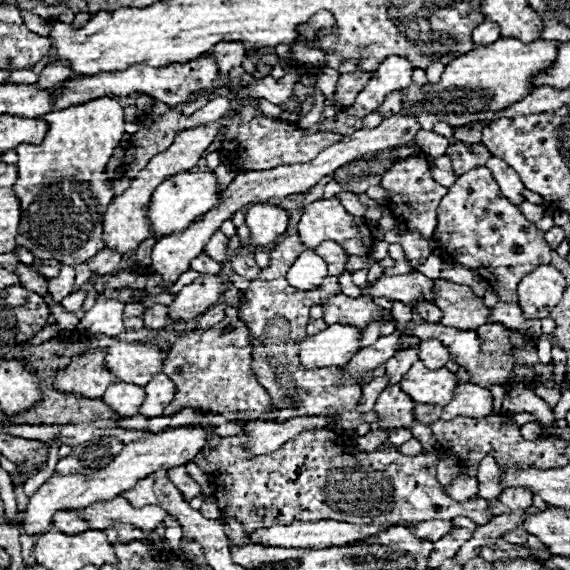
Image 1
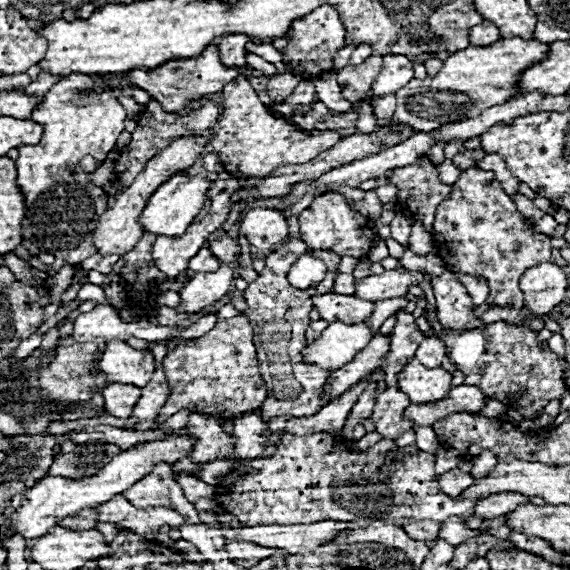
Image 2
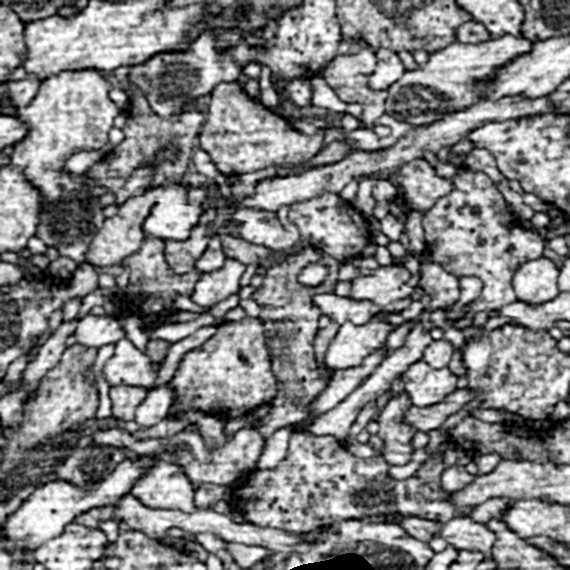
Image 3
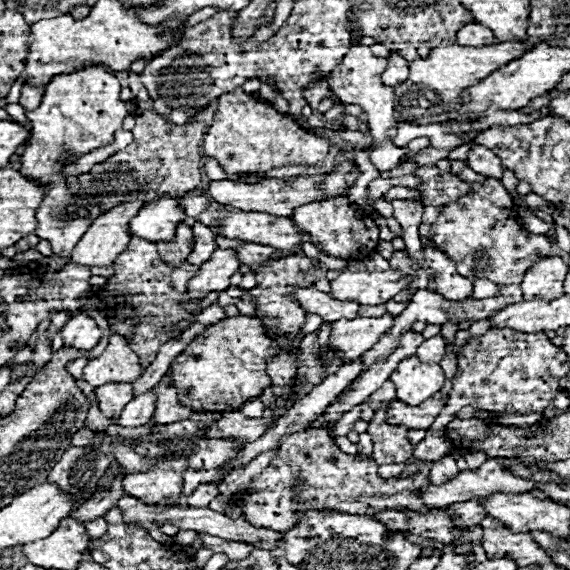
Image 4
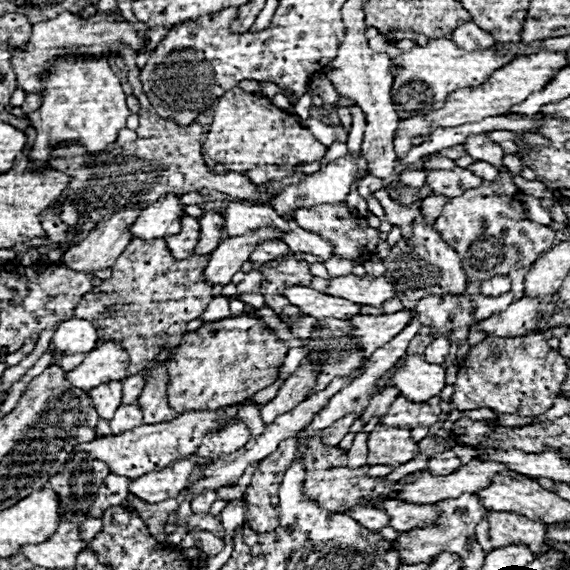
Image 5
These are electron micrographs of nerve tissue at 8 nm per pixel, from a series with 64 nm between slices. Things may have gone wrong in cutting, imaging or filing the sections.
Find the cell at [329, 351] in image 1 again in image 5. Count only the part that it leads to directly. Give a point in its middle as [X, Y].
[370, 332]

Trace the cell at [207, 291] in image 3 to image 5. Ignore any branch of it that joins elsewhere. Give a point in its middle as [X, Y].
[229, 258]

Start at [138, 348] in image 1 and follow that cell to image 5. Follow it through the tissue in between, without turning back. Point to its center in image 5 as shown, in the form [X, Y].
[110, 362]

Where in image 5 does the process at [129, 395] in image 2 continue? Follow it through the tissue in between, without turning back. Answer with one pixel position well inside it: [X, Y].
[109, 398]

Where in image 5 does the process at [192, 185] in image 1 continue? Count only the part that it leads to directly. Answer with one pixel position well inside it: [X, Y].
[162, 220]

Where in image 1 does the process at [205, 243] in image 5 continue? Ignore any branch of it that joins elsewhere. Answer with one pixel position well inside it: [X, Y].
[207, 267]

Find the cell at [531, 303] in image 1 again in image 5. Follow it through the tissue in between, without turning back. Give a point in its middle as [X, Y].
[546, 276]

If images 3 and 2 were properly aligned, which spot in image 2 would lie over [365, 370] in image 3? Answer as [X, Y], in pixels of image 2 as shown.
[357, 368]

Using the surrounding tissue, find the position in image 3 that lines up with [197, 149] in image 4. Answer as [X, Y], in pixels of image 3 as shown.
[189, 147]

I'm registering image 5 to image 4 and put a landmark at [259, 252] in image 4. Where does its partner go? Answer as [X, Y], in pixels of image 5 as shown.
[265, 250]

